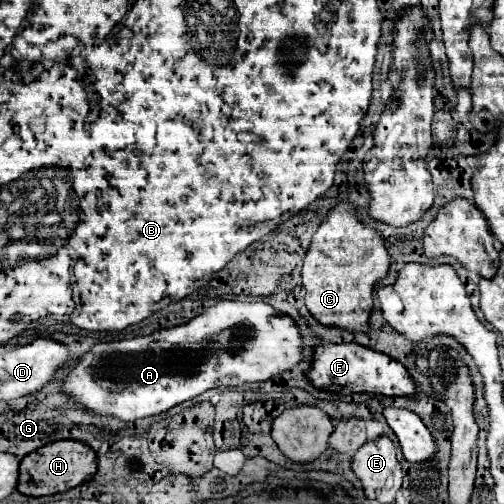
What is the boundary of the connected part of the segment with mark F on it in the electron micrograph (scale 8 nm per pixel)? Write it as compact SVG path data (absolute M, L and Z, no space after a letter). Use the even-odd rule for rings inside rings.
M319 344L315 348L315 358L313 358L313 368L307 372L309 380L317 388L333 390L339 394L351 394L351 392L369 392L369 394L379 394L379 396L415 396L417 384L407 372L407 368L399 362L393 360L387 354L381 354L377 350L365 348L361 344Z

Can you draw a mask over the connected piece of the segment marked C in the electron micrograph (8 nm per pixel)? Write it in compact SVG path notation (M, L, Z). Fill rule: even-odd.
M351 202L335 206L313 234L303 260L303 288L307 310L325 326L339 326L351 332L365 332L373 310L373 284L387 276L391 256L377 230L359 220Z

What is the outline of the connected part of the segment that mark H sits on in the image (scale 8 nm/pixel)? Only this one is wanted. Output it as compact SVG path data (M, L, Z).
M57 440L53 444L45 444L37 452L31 452L21 460L17 488L27 496L57 494L83 482L89 482L95 474L97 474L97 454L89 444L81 440Z

